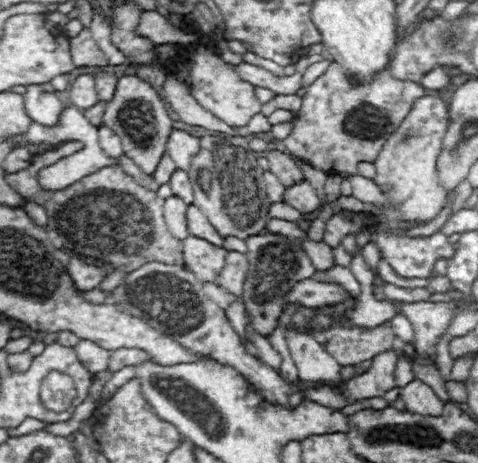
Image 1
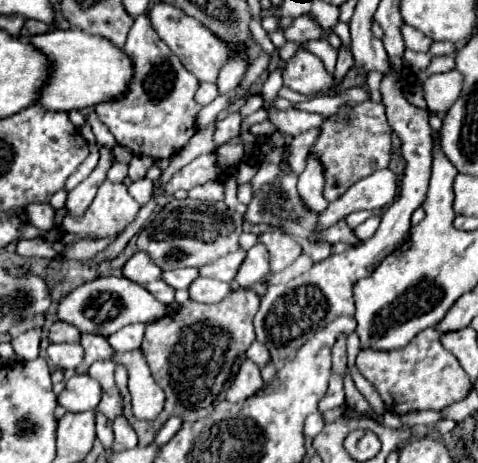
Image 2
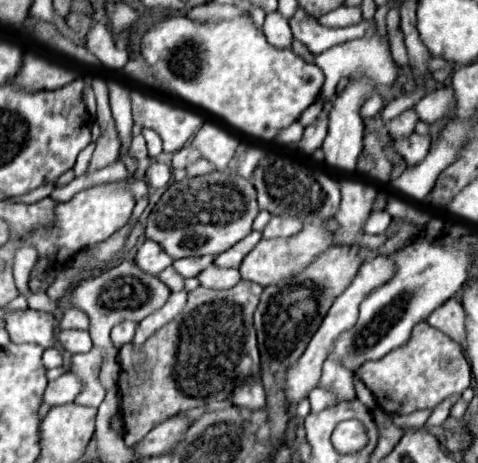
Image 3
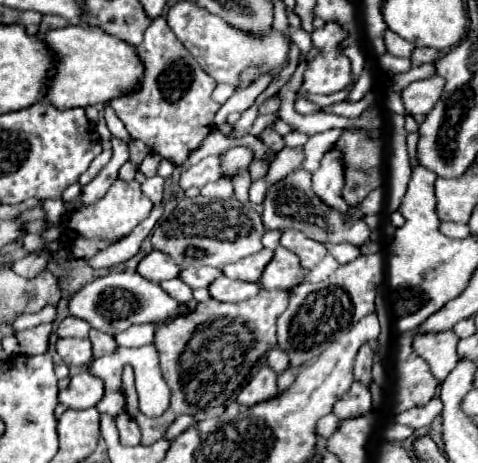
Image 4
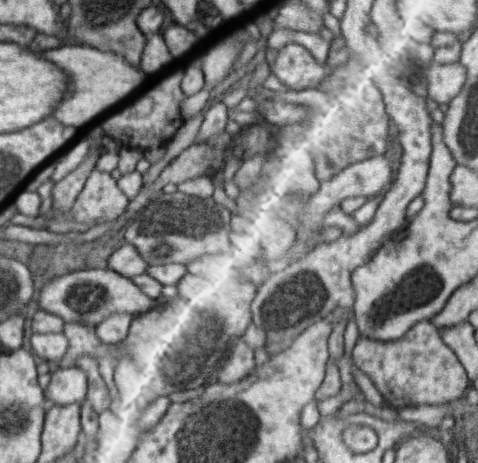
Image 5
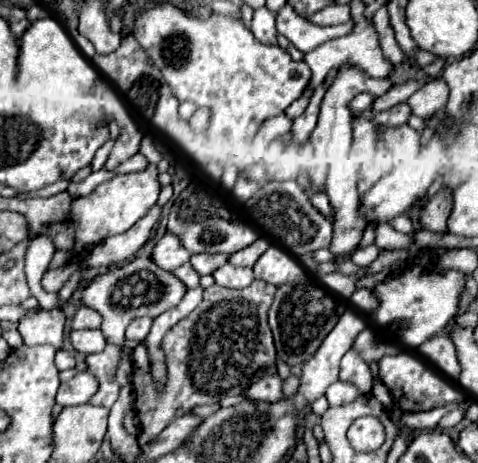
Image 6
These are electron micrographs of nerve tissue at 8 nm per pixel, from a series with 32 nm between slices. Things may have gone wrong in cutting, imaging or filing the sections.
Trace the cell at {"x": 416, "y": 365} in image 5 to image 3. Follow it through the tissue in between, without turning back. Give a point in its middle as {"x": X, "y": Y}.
{"x": 431, "y": 366}

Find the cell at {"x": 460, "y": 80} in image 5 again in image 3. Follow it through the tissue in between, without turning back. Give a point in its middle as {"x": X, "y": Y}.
{"x": 434, "y": 106}

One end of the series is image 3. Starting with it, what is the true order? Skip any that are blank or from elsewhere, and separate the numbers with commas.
3, 6, 1, 4, 2, 5

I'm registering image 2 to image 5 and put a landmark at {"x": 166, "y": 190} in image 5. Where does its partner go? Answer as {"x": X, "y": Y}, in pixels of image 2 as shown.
{"x": 177, "y": 196}

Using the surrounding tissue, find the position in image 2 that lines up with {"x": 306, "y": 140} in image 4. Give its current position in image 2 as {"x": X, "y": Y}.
{"x": 293, "y": 139}

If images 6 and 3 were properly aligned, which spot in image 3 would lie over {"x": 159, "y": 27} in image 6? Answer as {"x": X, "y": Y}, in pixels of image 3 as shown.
{"x": 167, "y": 40}

